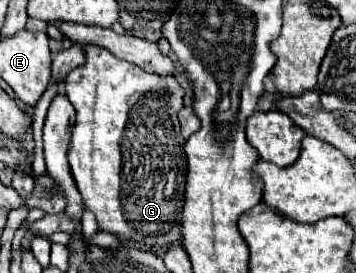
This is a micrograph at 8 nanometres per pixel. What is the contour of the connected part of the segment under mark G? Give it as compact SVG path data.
M98 46L86 48L86 64L74 68L66 76L66 96L76 108L68 162L76 186L86 202L86 208L96 214L98 228L122 240L140 244L142 250L162 252L180 242L182 204L186 188L186 154L180 134L178 112L182 108L184 88L178 80L164 80L158 74L148 74L130 62L118 60Z

